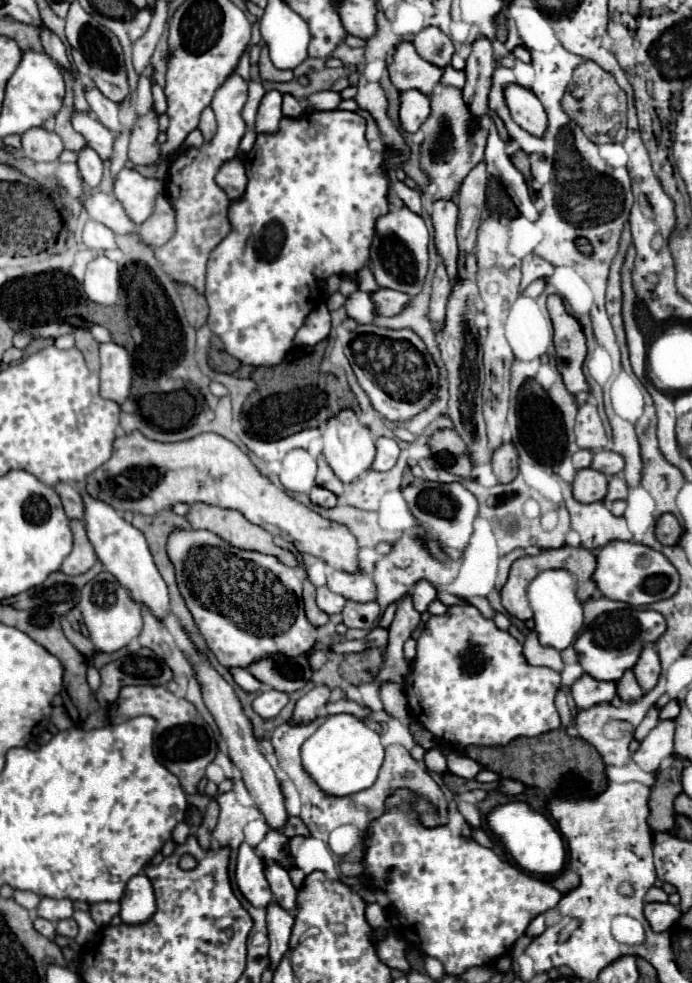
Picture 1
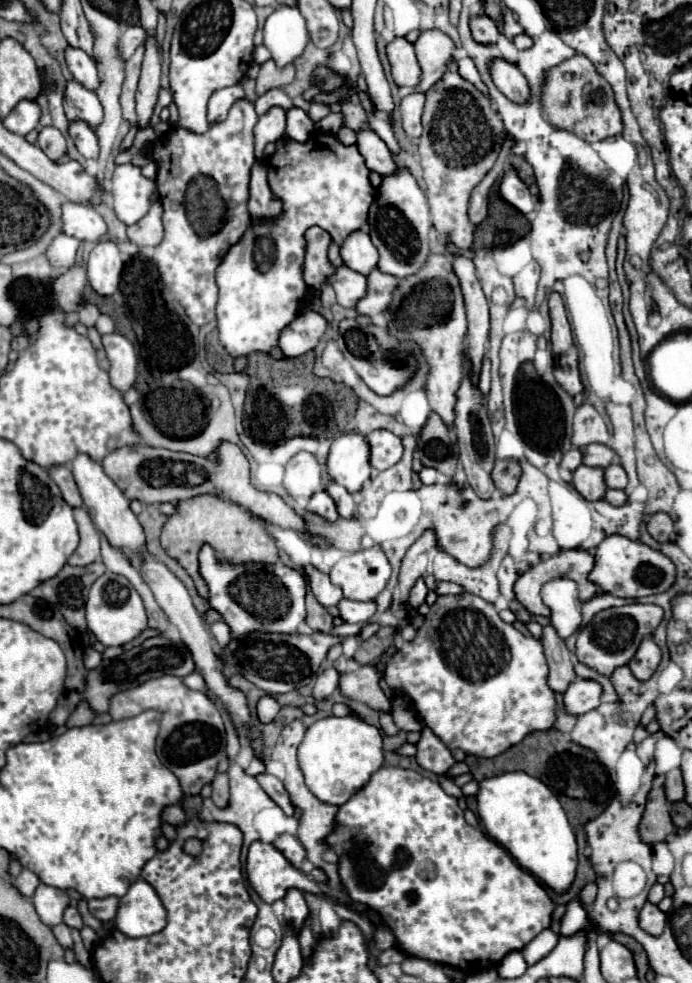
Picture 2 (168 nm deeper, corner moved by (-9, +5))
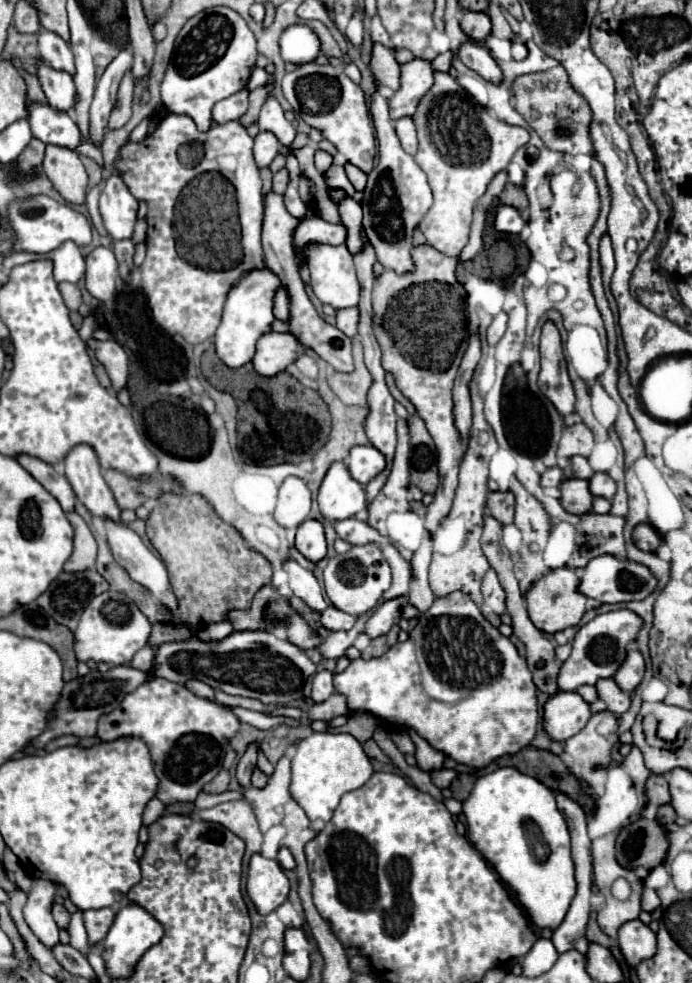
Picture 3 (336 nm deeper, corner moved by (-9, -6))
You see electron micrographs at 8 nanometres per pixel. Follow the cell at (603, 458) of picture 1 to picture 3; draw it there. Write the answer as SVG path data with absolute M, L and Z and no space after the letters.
M571 457L569 465L563 469L567 479L589 479L593 475L593 469L589 467L585 457Z

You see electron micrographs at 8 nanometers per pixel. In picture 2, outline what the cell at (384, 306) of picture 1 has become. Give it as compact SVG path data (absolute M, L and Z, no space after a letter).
M377 268L367 276L367 284L369 284L369 296L365 296L365 300L361 300L361 304L357 304L357 312L365 314L365 316L375 316L377 312L385 312L391 304L393 292L399 286L399 280L395 276L383 274Z

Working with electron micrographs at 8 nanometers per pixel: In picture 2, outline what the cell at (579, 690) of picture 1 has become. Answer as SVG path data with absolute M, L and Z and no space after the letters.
M579 678L563 694L565 710L571 714L585 714L601 704L601 700L599 700L601 694L603 694L603 688L597 680Z

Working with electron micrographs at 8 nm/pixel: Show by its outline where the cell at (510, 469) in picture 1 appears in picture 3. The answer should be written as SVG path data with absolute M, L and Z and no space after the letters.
M491 491L487 495L487 509L501 525L513 523L513 493L509 493L509 491L493 493Z

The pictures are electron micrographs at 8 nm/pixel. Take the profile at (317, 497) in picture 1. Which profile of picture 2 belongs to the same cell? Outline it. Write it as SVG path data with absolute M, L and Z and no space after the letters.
M321 490L321 492L317 492L317 494L313 494L313 496L311 496L311 500L309 500L309 504L307 504L307 510L311 510L311 512L317 512L317 514L325 516L325 518L327 518L327 520L331 520L331 522L339 518L337 506L335 506L333 498L331 498L325 490Z

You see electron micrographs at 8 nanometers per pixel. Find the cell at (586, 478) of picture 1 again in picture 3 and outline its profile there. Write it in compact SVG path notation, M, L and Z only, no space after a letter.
M565 479L561 483L561 505L567 513L583 515L591 511L593 495L589 495L589 485L583 479Z

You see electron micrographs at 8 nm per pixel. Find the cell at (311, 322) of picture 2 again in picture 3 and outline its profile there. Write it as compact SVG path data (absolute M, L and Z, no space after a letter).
M265 333L257 341L253 367L259 375L275 375L295 361L301 345L291 333Z

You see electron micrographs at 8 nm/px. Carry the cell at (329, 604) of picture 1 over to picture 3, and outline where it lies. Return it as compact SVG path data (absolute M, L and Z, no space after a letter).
M285 559L283 569L287 571L291 589L299 599L303 599L315 611L323 611L327 607L327 603L323 599L323 593L321 593L321 587L319 587L315 575L309 569L303 569L293 559Z

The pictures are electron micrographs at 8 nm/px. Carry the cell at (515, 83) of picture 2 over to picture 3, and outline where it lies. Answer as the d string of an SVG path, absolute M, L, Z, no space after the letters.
M467 41L459 47L459 59L473 71L477 71L483 79L491 83L501 81L501 69L497 67L495 59L489 55L489 49L483 45L477 45L475 41Z

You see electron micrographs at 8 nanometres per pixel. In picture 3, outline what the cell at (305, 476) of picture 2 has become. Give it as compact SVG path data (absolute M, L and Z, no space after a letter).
M287 477L279 489L275 521L285 529L297 529L309 515L311 493L299 477Z

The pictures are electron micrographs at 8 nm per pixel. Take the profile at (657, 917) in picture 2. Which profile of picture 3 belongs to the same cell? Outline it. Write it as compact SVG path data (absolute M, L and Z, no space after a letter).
M639 919L627 921L619 927L617 945L629 967L635 967L645 959L651 959L657 951L655 933L647 925L643 925Z

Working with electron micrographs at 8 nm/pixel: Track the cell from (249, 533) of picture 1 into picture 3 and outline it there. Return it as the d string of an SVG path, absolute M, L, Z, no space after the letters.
M167 491L155 499L155 505L145 523L147 523L147 537L155 547L155 551L159 553L159 557L163 559L169 573L169 581L173 581L171 589L179 601L177 611L167 611L165 607L163 611L179 619L181 623L187 623L191 629L199 629L201 623L205 625L221 623L233 609L247 609L253 595L263 585L267 585L267 579L271 577L271 563L261 553L249 551L245 543L241 543L237 531L227 523L223 523L213 511L213 507L201 495Z

